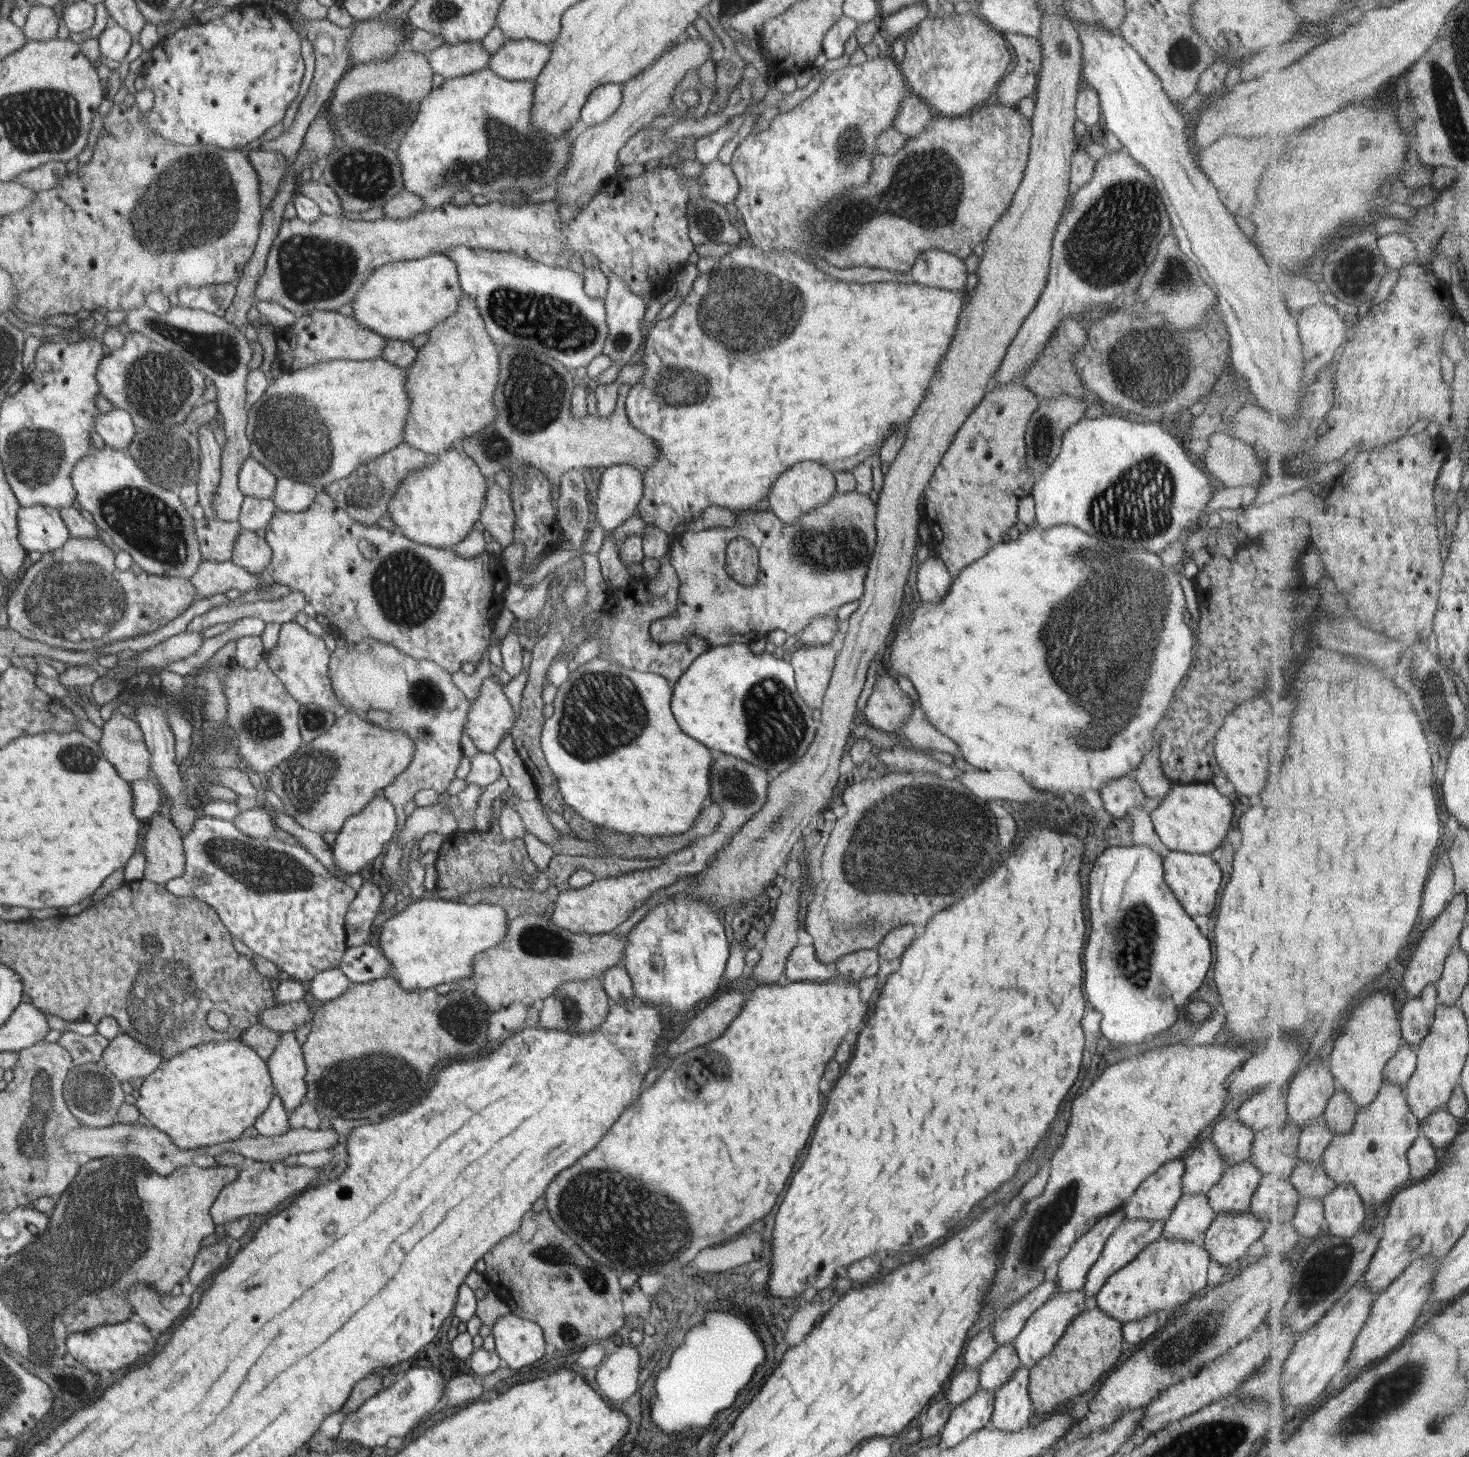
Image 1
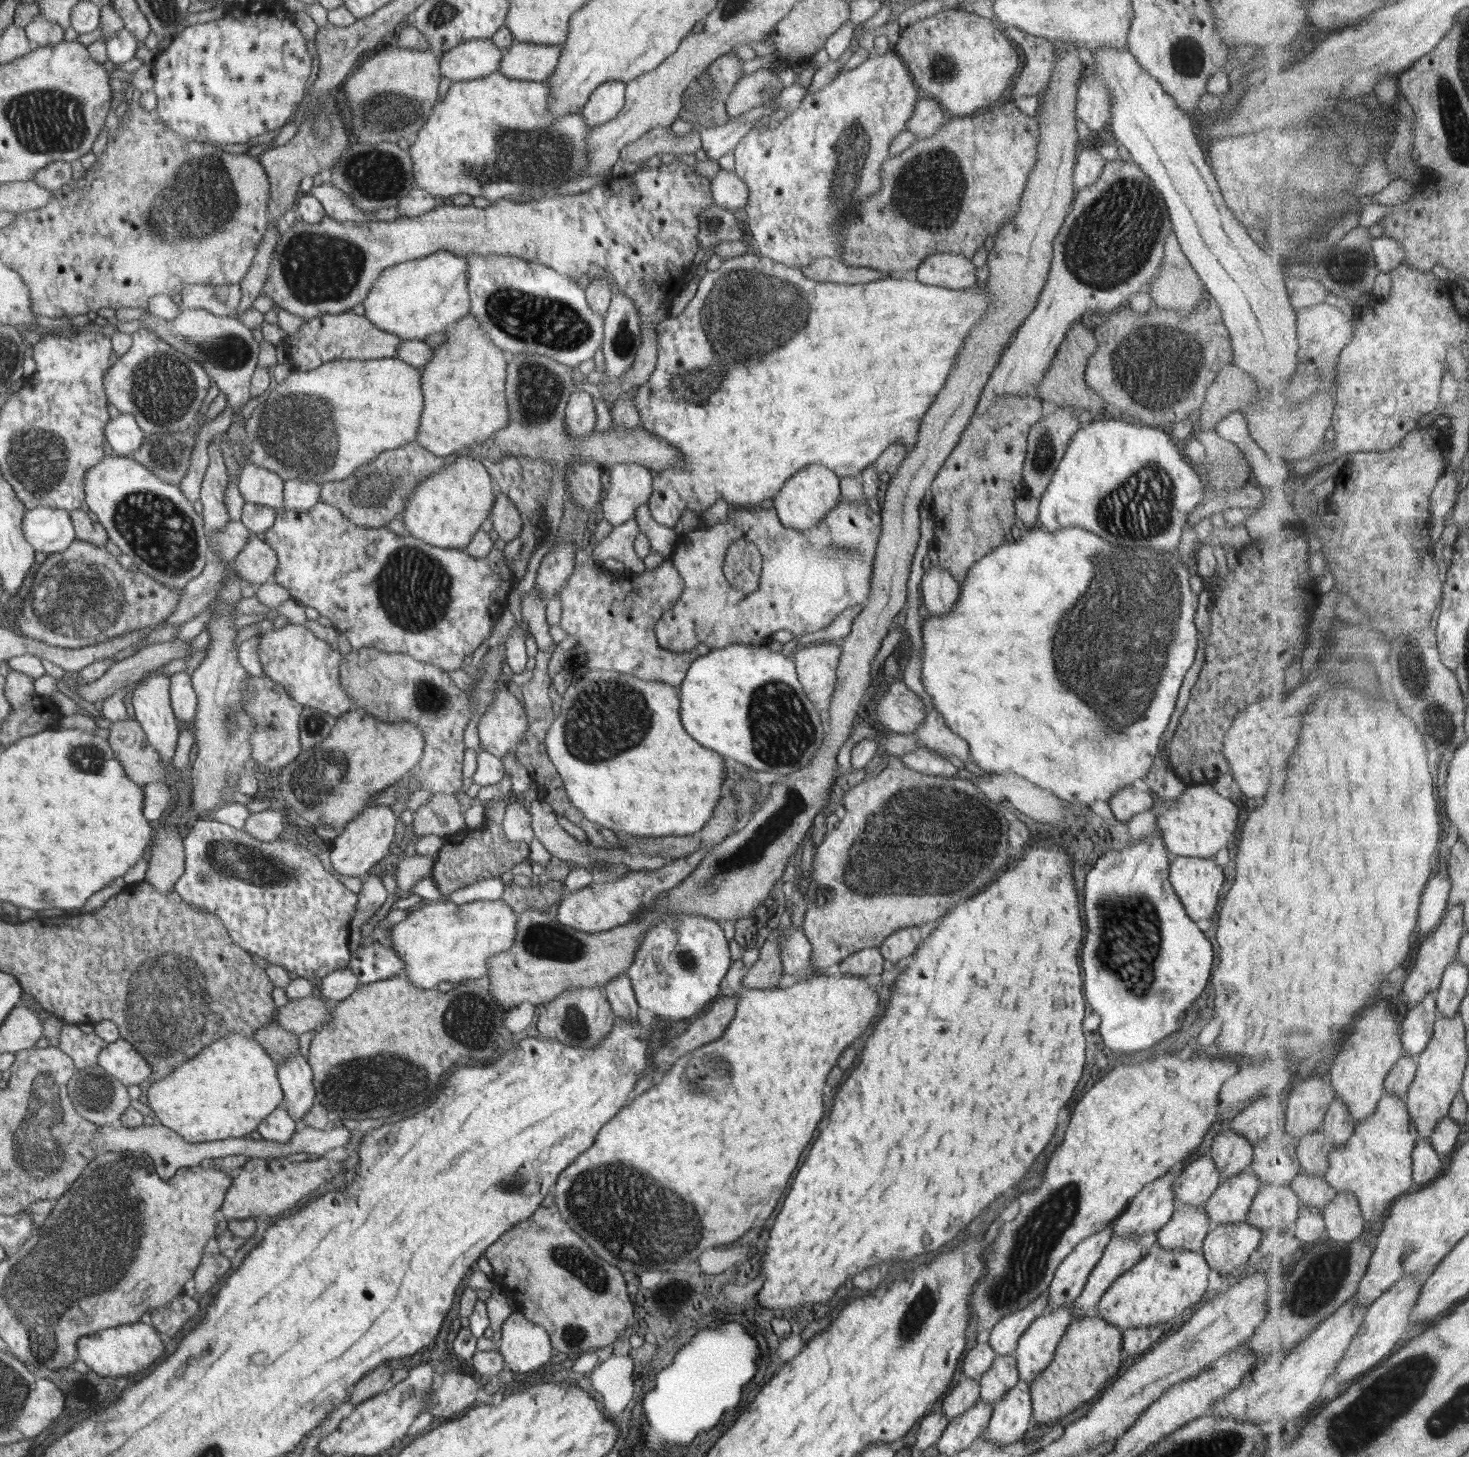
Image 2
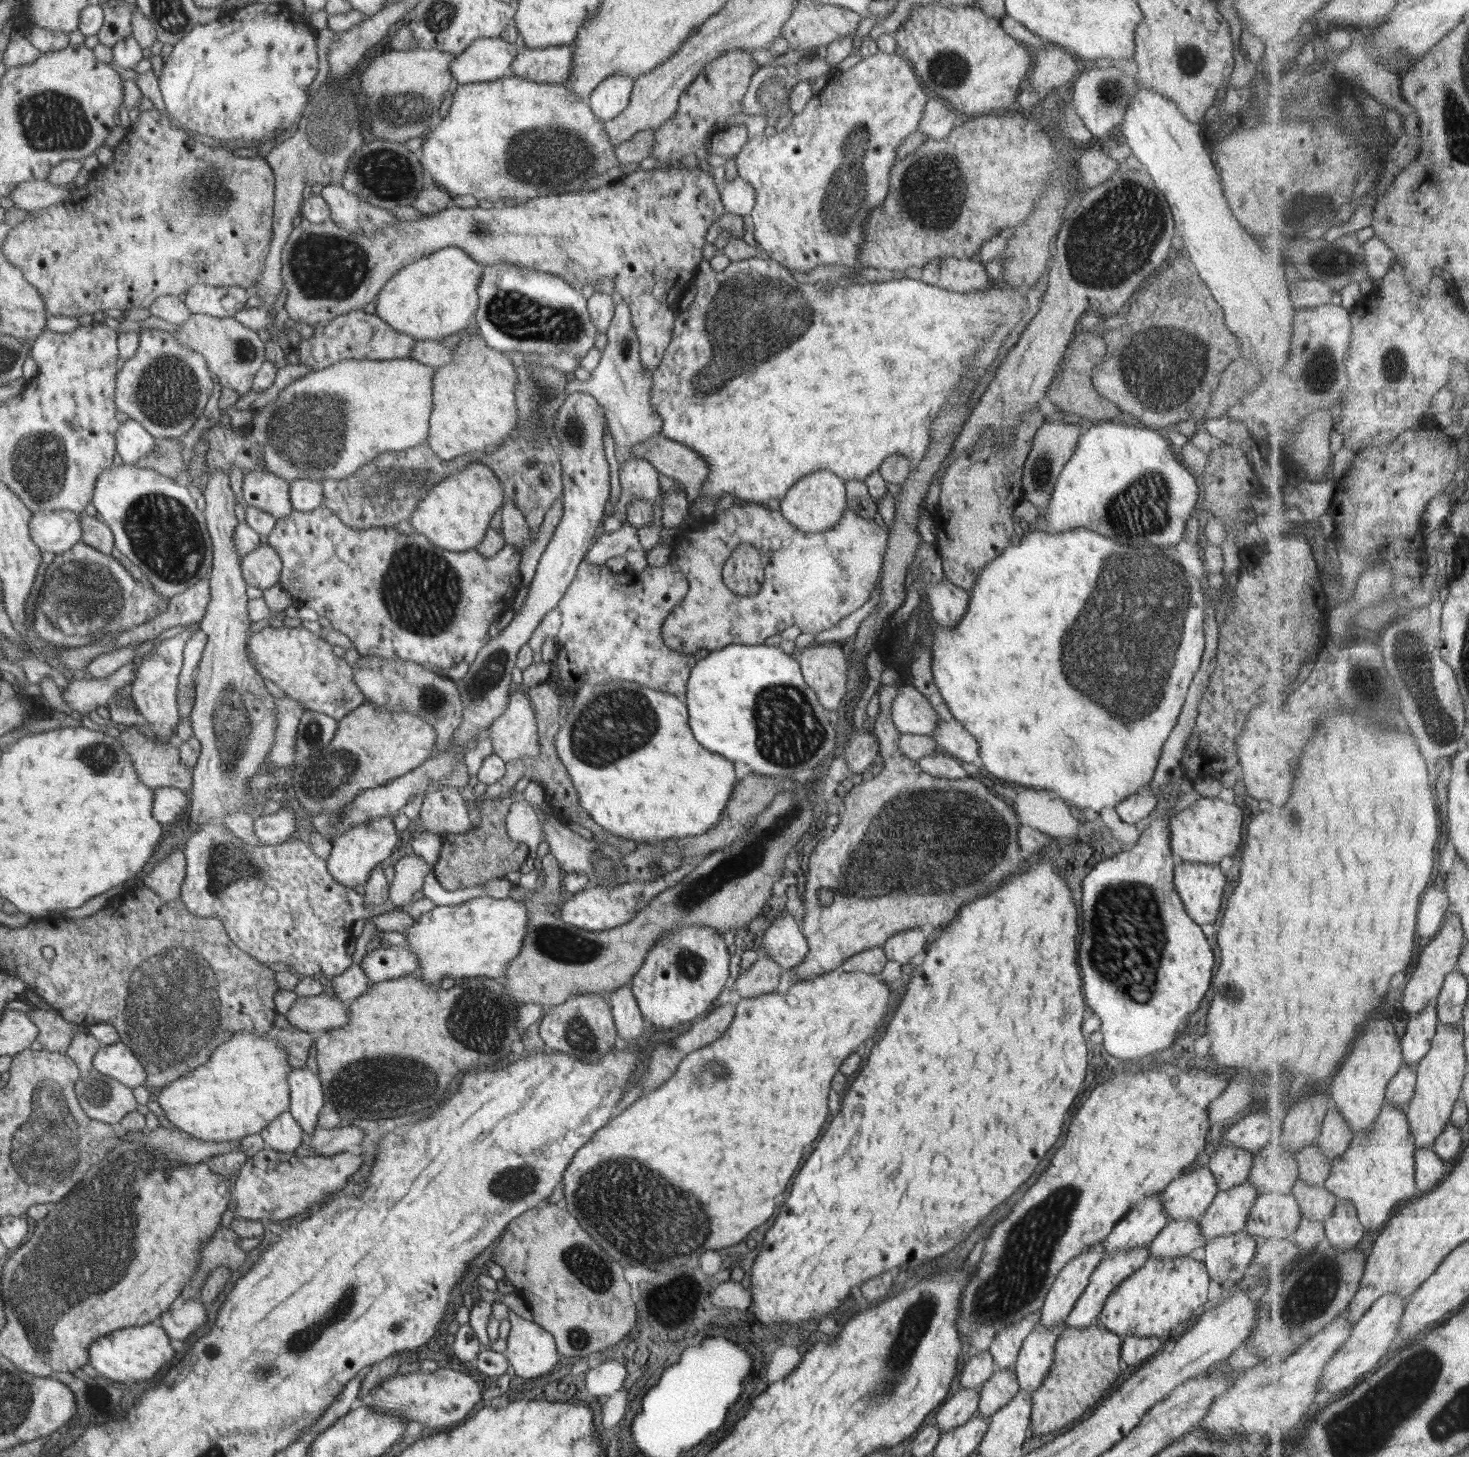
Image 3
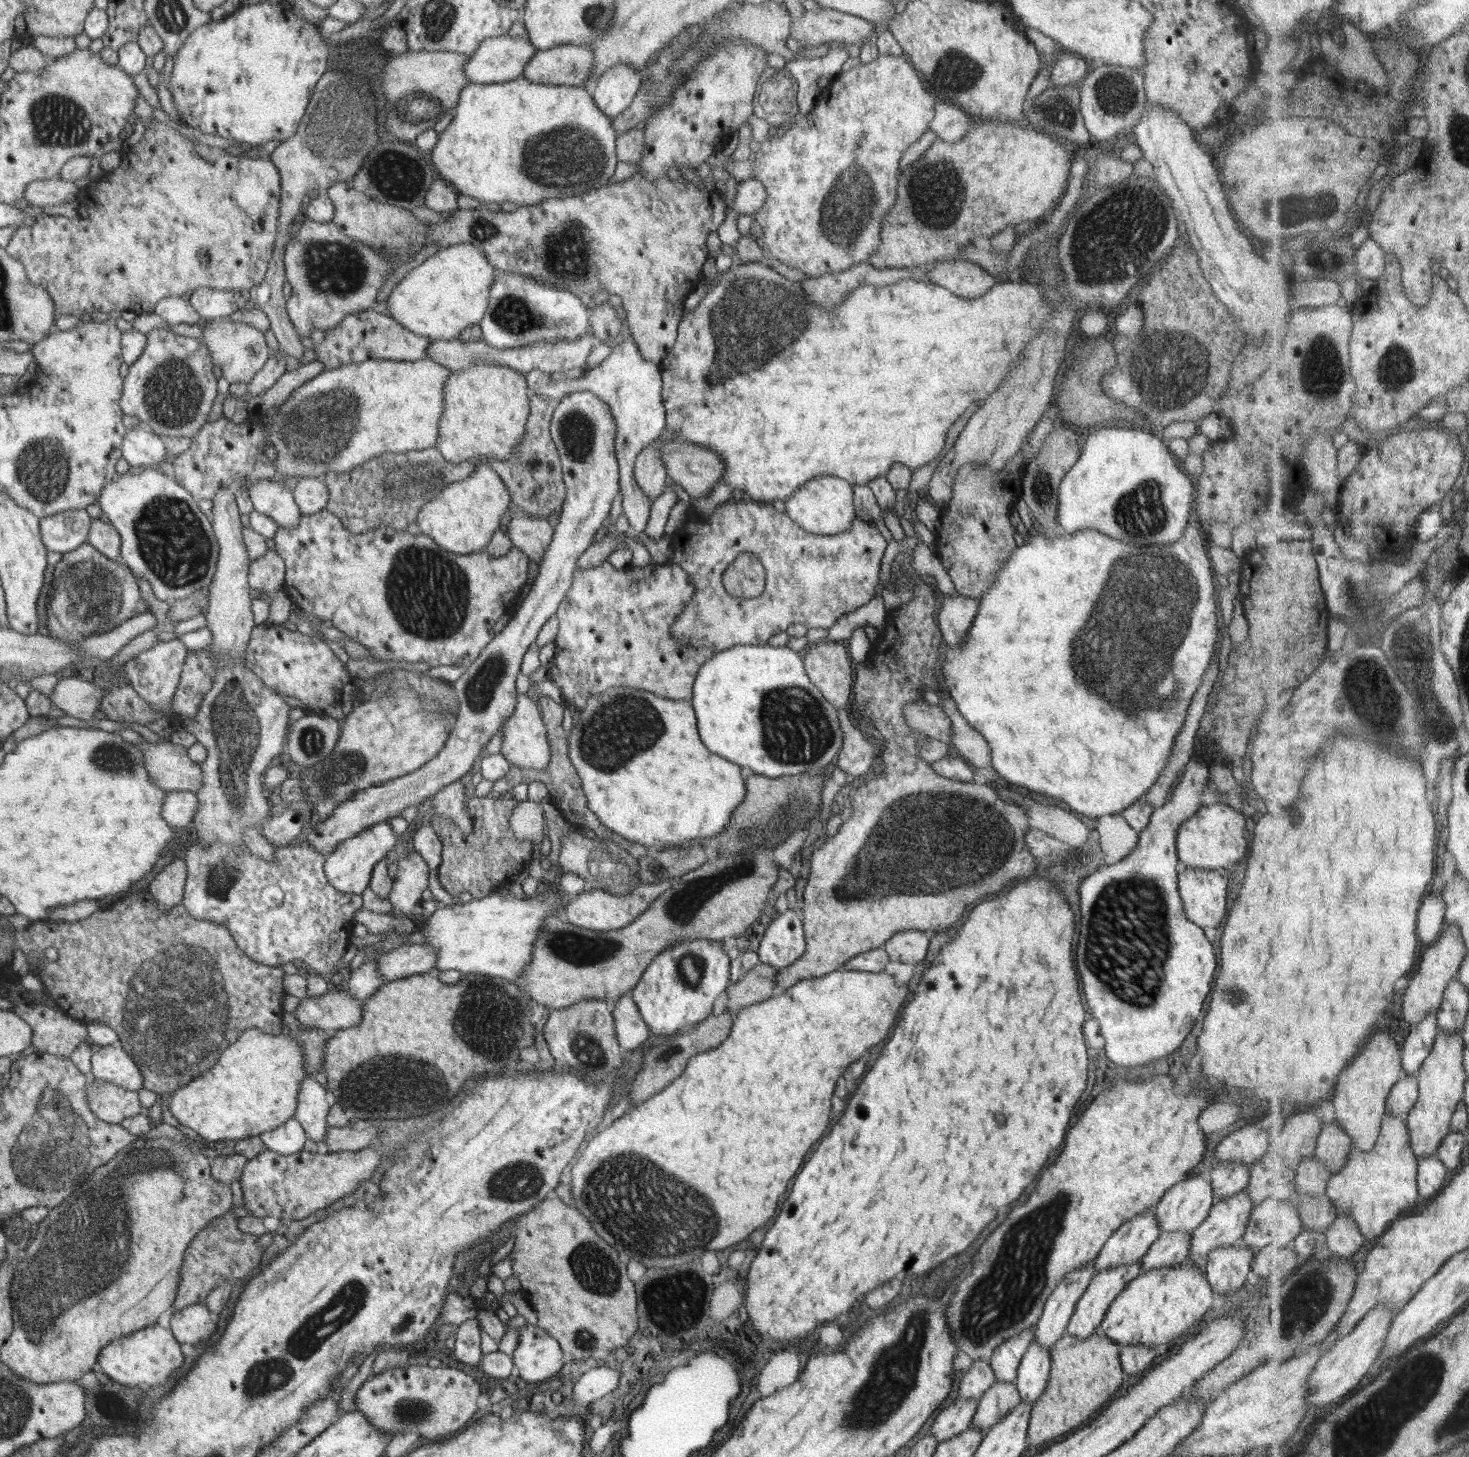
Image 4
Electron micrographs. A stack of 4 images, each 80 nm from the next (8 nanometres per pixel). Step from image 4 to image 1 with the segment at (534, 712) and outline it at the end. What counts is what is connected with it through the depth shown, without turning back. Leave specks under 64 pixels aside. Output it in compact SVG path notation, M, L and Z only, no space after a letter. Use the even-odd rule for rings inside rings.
M491 679L482 682L480 695L471 704L466 715L466 732L475 747L485 753L492 753L503 736L515 726L518 711L515 711L506 698L503 687Z

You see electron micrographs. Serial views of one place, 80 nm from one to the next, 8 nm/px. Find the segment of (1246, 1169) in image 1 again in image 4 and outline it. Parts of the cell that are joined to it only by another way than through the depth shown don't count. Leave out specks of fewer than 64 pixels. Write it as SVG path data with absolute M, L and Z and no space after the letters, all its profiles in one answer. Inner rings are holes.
M1244 1190L1228 1198L1216 1199L1204 1222L1201 1222L1200 1226L1191 1232L1188 1262L1196 1264L1202 1272L1205 1272L1207 1265L1204 1262L1206 1262L1206 1257L1210 1255L1210 1252L1219 1246L1234 1244L1245 1233L1251 1210L1254 1207L1253 1202L1247 1194L1248 1192Z

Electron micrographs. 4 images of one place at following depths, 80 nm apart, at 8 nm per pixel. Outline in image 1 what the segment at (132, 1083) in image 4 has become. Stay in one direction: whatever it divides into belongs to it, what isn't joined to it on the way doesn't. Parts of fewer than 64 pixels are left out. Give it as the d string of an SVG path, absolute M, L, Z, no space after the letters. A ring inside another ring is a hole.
M122 1032L110 1040L102 1059L107 1070L119 1081L131 1083L151 1076L163 1062L159 1050L151 1050L146 1044Z

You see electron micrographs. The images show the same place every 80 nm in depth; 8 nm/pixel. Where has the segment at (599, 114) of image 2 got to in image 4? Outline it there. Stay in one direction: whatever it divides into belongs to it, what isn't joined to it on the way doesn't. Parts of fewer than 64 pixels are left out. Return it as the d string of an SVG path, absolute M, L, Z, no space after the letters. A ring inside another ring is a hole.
M620 63L605 70L590 92L598 108L612 119L632 104L642 80L642 71Z

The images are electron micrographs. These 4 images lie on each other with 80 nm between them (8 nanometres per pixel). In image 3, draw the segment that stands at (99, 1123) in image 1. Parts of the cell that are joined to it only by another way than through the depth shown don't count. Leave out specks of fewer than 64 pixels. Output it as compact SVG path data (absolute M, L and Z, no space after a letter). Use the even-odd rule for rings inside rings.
M102 1073L79 1078L76 1094L84 1114L104 1124L121 1123L126 1115L136 1111L132 1089Z

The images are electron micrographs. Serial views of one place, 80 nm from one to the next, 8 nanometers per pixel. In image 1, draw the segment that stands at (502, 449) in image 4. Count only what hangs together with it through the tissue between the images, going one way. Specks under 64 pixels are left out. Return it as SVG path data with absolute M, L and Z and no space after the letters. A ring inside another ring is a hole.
M466 294L460 297L458 310L430 332L430 339L418 348L418 356L412 366L406 368L407 393L411 398L407 426L404 429L403 444L416 446L428 454L443 454L453 448L462 448L466 437L476 435L495 422L497 417L494 393L500 378L500 348L486 330L482 315L476 303Z

